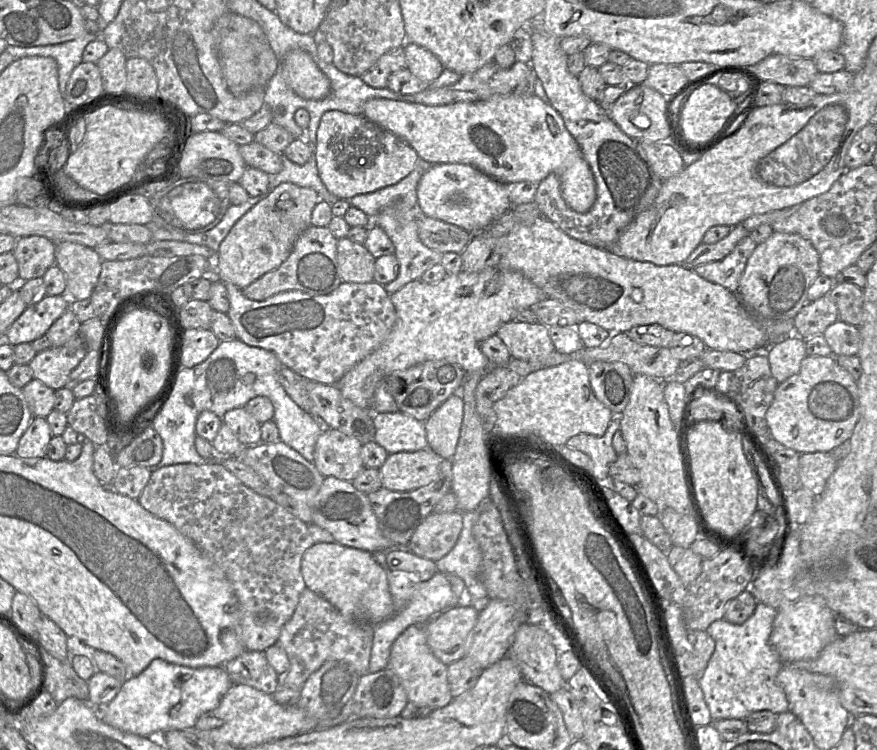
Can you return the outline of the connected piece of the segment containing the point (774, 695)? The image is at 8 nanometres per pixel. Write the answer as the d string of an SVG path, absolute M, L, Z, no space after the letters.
M757 603L754 613L742 624L732 624L719 619L707 628L715 641L715 650L698 676L712 722L722 719L745 720L751 713L767 710L780 714L789 710L784 690L777 684L776 677L782 661L770 645L770 634L777 610Z

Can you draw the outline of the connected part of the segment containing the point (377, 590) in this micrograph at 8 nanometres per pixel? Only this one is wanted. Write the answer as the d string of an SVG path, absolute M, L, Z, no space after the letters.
M315 543L302 555L305 587L329 601L343 616L374 625L394 613L385 568L372 553L335 543Z

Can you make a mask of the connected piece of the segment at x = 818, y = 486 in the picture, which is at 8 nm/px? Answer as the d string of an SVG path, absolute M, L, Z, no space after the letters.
M816 452L801 454L799 475L804 490L819 497L825 490L827 481L834 473L838 462L830 453Z

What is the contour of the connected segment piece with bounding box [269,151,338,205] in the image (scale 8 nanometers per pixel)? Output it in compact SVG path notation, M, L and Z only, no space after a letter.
M314 151L311 158L303 165L291 162L283 153L281 158L281 171L269 175L269 190L274 189L281 183L289 182L314 190L318 194L319 200L324 200L331 205L338 200L327 190L319 176Z

